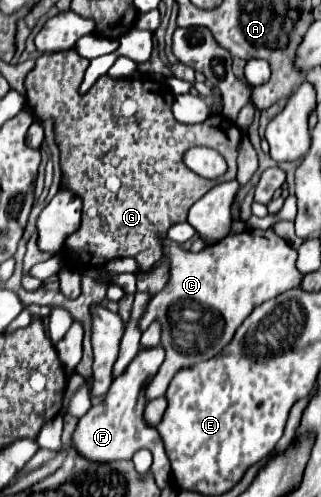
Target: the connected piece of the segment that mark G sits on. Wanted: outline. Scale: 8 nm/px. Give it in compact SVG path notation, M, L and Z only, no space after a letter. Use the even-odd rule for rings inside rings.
M70 48L70 50L62 50L62 52L52 52L52 54L42 54L42 56L40 56L40 58L38 58L38 60L36 60L36 66L34 66L34 70L32 70L32 72L30 72L30 74L28 74L28 76L26 76L26 90L28 90L28 98L30 98L30 108L32 108L32 110L34 110L34 114L36 114L36 116L38 116L38 118L52 118L52 120L54 120L54 136L56 136L56 144L58 144L58 150L60 150L60 170L62 170L62 182L60 182L60 186L62 186L62 188L68 188L68 190L70 190L70 192L72 192L72 194L76 194L76 196L78 196L78 198L80 198L80 200L82 200L82 226L80 226L80 228L78 228L78 230L76 230L76 232L74 232L74 234L72 234L72 236L68 236L68 238L66 238L66 242L64 242L64 260L66 260L66 264L70 264L70 266L72 266L72 268L74 268L74 270L78 270L78 272L84 272L84 270L90 270L90 268L102 268L102 266L104 266L104 264L108 264L108 262L110 262L110 260L114 260L114 258L120 258L120 256L132 256L132 258L136 258L136 262L138 262L138 264L140 264L140 268L152 268L152 266L156 266L156 264L158 264L158 262L160 262L160 260L162 260L162 256L164 256L164 252L162 252L162 240L164 240L164 238L166 238L166 234L168 234L168 228L170 228L170 226L174 226L174 224L178 224L178 222L184 222L184 220L186 220L186 216L188 216L188 210L190 210L190 208L192 208L192 204L194 204L194 202L196 202L196 200L200 200L200 198L202 198L202 196L204 196L204 194L206 194L206 192L208 192L208 190L210 190L210 188L212 188L212 186L216 186L216 184L220 184L220 182L226 182L226 180L232 180L232 178L236 178L236 156L238 156L238 144L240 144L240 140L242 140L242 132L240 132L240 128L238 128L238 126L236 126L236 124L234 124L234 122L232 122L232 120L224 120L224 116L210 116L210 118L208 118L208 120L206 120L206 122L202 122L202 124L182 124L182 122L178 122L178 120L176 120L176 118L174 118L174 114L172 114L172 104L174 104L174 94L172 94L172 92L170 92L170 88L168 88L168 86L166 86L166 84L158 84L158 80L154 80L154 78L142 78L142 80L140 80L140 78L128 78L128 80L114 80L114 78L110 78L110 76L108 76L108 74L106 74L106 76L100 76L100 78L98 78L98 80L96 80L96 86L92 86L92 90L90 90L90 92L86 92L86 94L80 94L80 92L78 92L78 88L80 88L80 84L82 84L82 80L84 80L84 72L86 72L86 68L88 68L88 64L90 64L90 60L88 60L88 58L82 58L82 56L80 56L80 54L78 54L78 52L76 52L76 48ZM126 98L132 98L132 100L134 100L134 102L136 102L136 104L138 104L138 118L140 118L140 120L138 120L138 118L120 118L120 120L118 120L118 124L116 124L116 122L112 122L112 116L116 116L116 114L118 114L118 112L116 112L116 110L120 110L120 104L122 104L122 102L124 102L124 100L126 100ZM196 146L210 146L210 148L212 148L212 150L216 150L216 152L220 152L220 154L222 154L222 158L224 158L224 160L226 160L226 164L228 164L228 170L226 170L226 174L224 174L224 176L220 176L220 178L218 178L218 180L220 180L220 182L216 182L216 178L214 178L214 180L206 180L206 178L202 178L202 176L198 176L198 174L196 174L196 172L192 172L192 170L190 170L190 168L188 168L188 166L186 166L186 164L184 164L184 154L186 154L186 152L188 152L188 150L190 150L190 148L196 148ZM110 176L116 176L116 178L118 178L118 180L120 180L120 188L118 188L118 190L116 190L116 192L112 192L112 190L108 190L108 188L106 188L106 180L108 180L108 178L110 178Z

